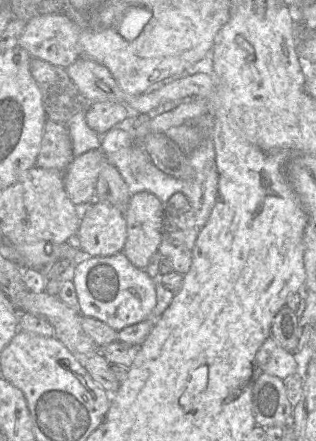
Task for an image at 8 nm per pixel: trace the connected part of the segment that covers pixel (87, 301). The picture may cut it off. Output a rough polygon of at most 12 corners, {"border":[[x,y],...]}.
{"border":[[123,252],[75,265],[78,310],[117,332],[151,317],[155,280]]}

